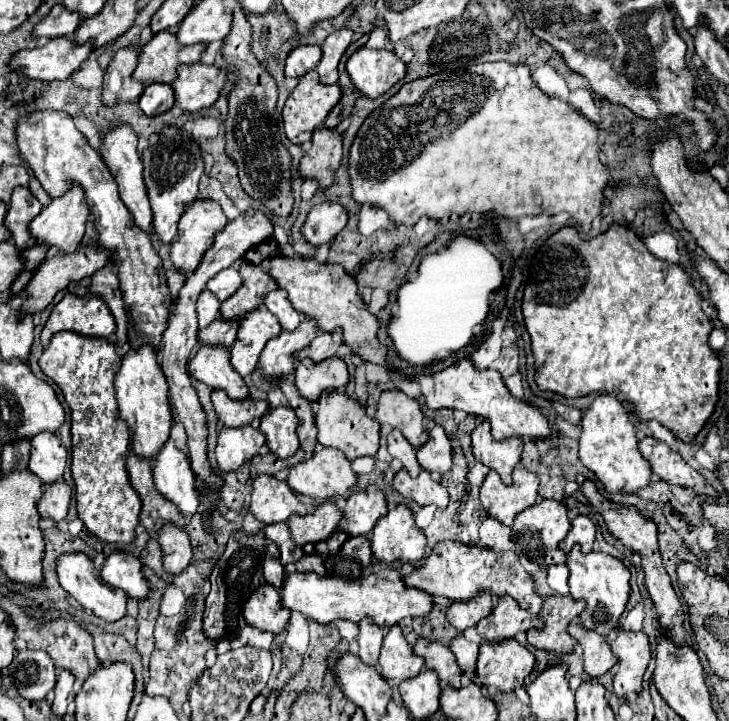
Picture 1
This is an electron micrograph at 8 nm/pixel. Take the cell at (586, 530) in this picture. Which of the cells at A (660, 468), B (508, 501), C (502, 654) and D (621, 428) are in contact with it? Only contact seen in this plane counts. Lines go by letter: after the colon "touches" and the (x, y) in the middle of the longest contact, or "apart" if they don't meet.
A: apart
B: apart
C: apart
D: apart

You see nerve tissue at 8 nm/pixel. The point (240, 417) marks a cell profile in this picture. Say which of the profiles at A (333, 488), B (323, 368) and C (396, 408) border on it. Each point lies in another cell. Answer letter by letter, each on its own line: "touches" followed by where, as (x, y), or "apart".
A: apart
B: apart
C: apart

